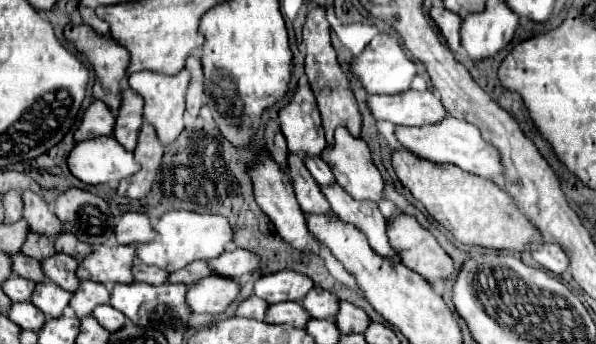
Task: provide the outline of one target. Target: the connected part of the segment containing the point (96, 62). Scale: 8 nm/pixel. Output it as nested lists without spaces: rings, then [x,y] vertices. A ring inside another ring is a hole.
[[[66,25],[64,29],[64,37],[76,45],[76,49],[92,63],[94,71],[96,71],[96,85],[92,89],[94,97],[104,101],[112,113],[118,113],[120,109],[120,95],[122,95],[122,81],[126,77],[128,71],[128,61],[130,61],[130,53],[120,45],[114,43],[112,37],[104,37],[104,35],[96,35],[94,29],[90,29],[90,25]]]

